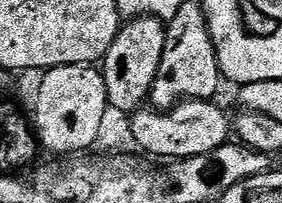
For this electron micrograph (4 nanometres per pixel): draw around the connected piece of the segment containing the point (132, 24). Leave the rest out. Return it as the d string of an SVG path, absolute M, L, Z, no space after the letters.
M135 17L122 24L117 38L111 43L103 58L107 99L112 108L115 107L119 112L129 115L140 110L149 101L159 63L163 59L165 26L166 22L160 21L158 17Z

